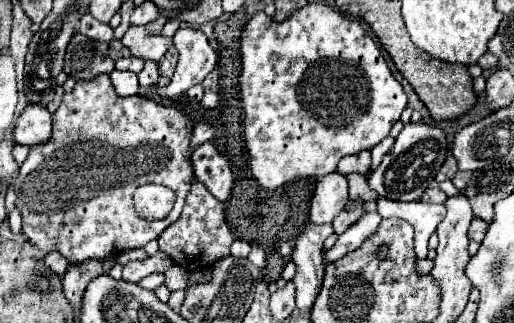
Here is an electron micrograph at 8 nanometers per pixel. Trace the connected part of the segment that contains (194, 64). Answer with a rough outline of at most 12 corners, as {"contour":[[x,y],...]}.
{"contour":[[179,27],[173,45],[179,63],[171,83],[140,87],[171,99],[199,85],[217,65],[201,29]]}

